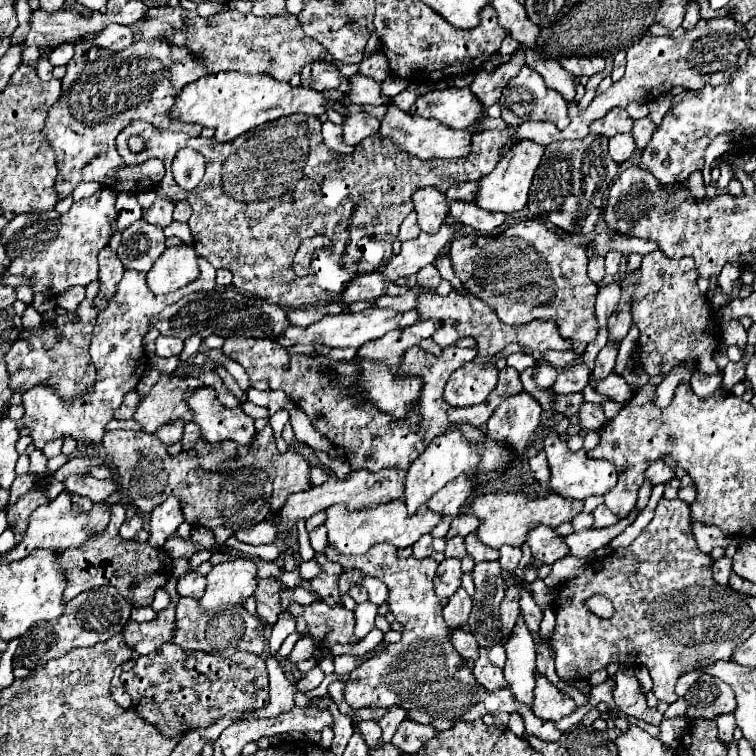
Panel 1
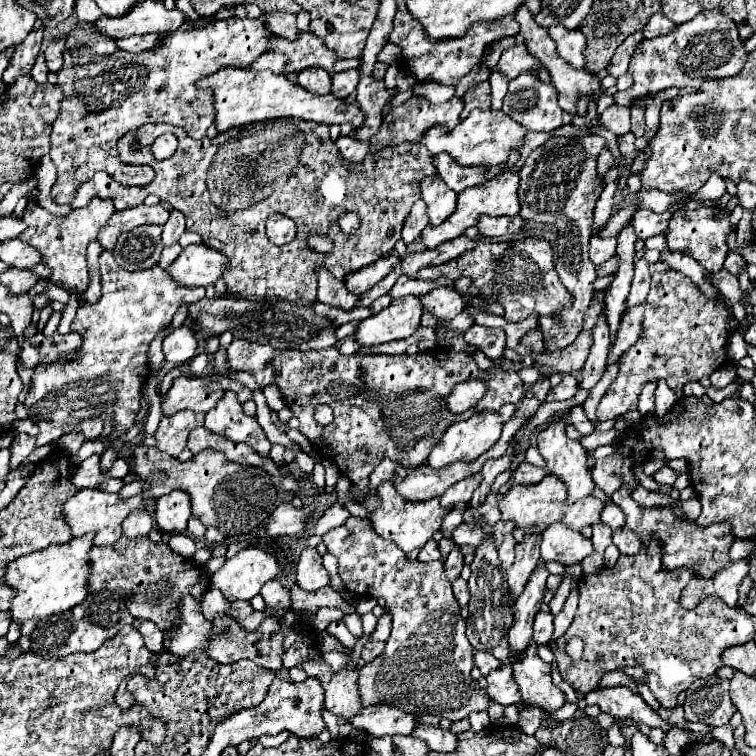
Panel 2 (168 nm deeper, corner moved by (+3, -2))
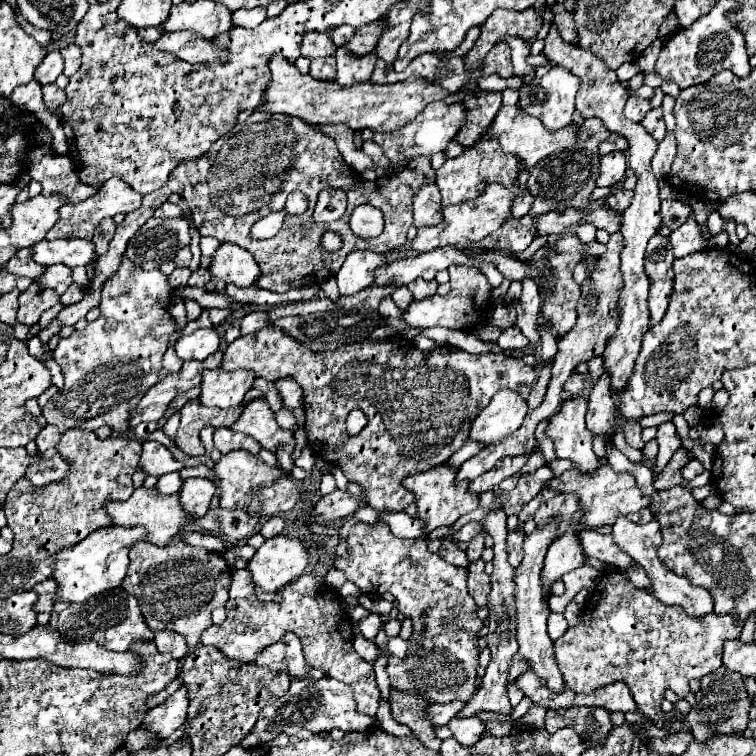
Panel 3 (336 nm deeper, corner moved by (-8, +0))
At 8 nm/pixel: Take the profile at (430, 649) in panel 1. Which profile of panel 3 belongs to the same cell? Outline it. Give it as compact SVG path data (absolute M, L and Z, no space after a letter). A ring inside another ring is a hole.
M356 523L348 533L348 555L336 557L336 567L342 569L360 591L364 594L382 595L390 591L400 603L400 613L412 621L412 635L408 639L408 655L396 657L392 655L386 665L386 673L390 679L390 687L396 691L404 691L410 695L420 695L428 703L452 703L464 701L470 703L476 693L476 671L478 671L478 639L480 629L484 627L482 619L478 619L478 605L466 591L466 575L468 569L456 567L440 559L436 553L430 553L424 539L398 539L390 533L386 523Z

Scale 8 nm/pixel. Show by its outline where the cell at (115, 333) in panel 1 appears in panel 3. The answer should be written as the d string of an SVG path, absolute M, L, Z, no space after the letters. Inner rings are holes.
M122 257L118 271L102 287L100 317L90 321L86 329L60 339L54 349L54 361L62 369L64 387L42 407L46 421L58 427L60 433L72 427L84 431L110 427L116 435L126 435L132 409L158 383L162 355L166 353L170 333L176 329L168 311L170 301L168 275L160 269L144 271Z

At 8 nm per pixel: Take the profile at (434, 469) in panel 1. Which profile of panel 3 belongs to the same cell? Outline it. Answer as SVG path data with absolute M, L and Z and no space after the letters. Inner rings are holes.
M498 391L492 401L480 411L480 415L472 421L468 439L484 445L502 443L522 425L526 413L528 405L520 397L520 393Z

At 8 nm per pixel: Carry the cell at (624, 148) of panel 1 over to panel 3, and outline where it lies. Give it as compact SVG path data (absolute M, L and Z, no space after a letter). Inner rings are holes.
M620 151L608 153L600 161L600 177L596 181L598 187L612 187L622 181L626 173L626 155Z

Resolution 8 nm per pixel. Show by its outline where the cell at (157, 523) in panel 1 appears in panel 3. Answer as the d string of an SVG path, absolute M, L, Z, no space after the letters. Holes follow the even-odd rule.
M186 479L180 489L180 505L192 517L204 517L216 487L210 479Z

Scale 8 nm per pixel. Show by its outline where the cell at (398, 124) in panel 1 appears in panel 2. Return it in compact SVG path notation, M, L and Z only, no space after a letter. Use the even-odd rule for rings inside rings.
M477 109L471 111L471 115L467 119L463 119L453 131L447 131L445 127L437 125L431 127L421 143L433 153L449 153L459 165L499 165L505 163L509 159L511 151L519 151L523 145L523 137L525 137L527 129L521 127L519 123L515 123L513 119L509 119L509 115L505 115L501 109Z

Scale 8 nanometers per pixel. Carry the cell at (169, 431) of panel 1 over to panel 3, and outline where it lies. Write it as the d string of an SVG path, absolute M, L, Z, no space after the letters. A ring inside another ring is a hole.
M196 399L184 403L180 409L180 427L174 437L174 445L182 449L186 455L204 455L206 449L200 441L200 431L206 425L212 427L230 427L232 421L240 415L240 407L232 409L216 409L216 407L204 407Z

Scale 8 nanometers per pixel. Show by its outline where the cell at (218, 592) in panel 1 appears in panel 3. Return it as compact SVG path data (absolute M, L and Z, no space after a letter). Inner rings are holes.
M278 535L274 539L264 541L264 545L248 561L248 567L246 569L252 575L252 583L254 583L256 589L262 589L262 591L278 591L280 587L284 587L290 581L294 581L296 577L300 577L304 573L304 569L306 569L306 563L308 563L308 553L302 547L302 543L298 539Z

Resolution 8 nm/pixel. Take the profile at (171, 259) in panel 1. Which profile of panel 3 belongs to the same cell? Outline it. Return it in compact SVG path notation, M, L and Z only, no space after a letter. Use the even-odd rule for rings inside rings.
M224 243L212 255L212 263L208 267L210 275L220 283L234 283L238 287L254 285L260 269L254 257L244 249L230 243Z

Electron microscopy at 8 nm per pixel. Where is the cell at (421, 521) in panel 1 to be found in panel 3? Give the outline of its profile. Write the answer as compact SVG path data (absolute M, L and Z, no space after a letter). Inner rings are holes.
M434 467L430 471L424 471L414 477L406 477L402 481L402 487L406 487L416 499L414 505L418 519L424 523L424 533L432 533L438 527L452 527L462 515L478 507L478 495L468 493L468 485L456 485L452 481L452 473L456 473L456 469Z

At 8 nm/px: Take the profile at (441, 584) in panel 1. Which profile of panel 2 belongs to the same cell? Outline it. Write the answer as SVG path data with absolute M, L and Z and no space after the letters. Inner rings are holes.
M457 545L453 547L453 551L447 555L445 559L445 573L449 577L449 581L455 581L461 575L463 569L463 553L461 549L457 549Z

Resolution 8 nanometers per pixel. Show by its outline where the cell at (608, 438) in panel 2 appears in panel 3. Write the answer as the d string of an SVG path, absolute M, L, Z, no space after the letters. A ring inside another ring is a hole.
M628 419L626 425L624 425L624 437L626 437L626 443L632 445L632 447L636 447L636 449L642 449L642 447L644 447L644 441L640 439L640 431L642 431L640 423L638 423L636 419Z

